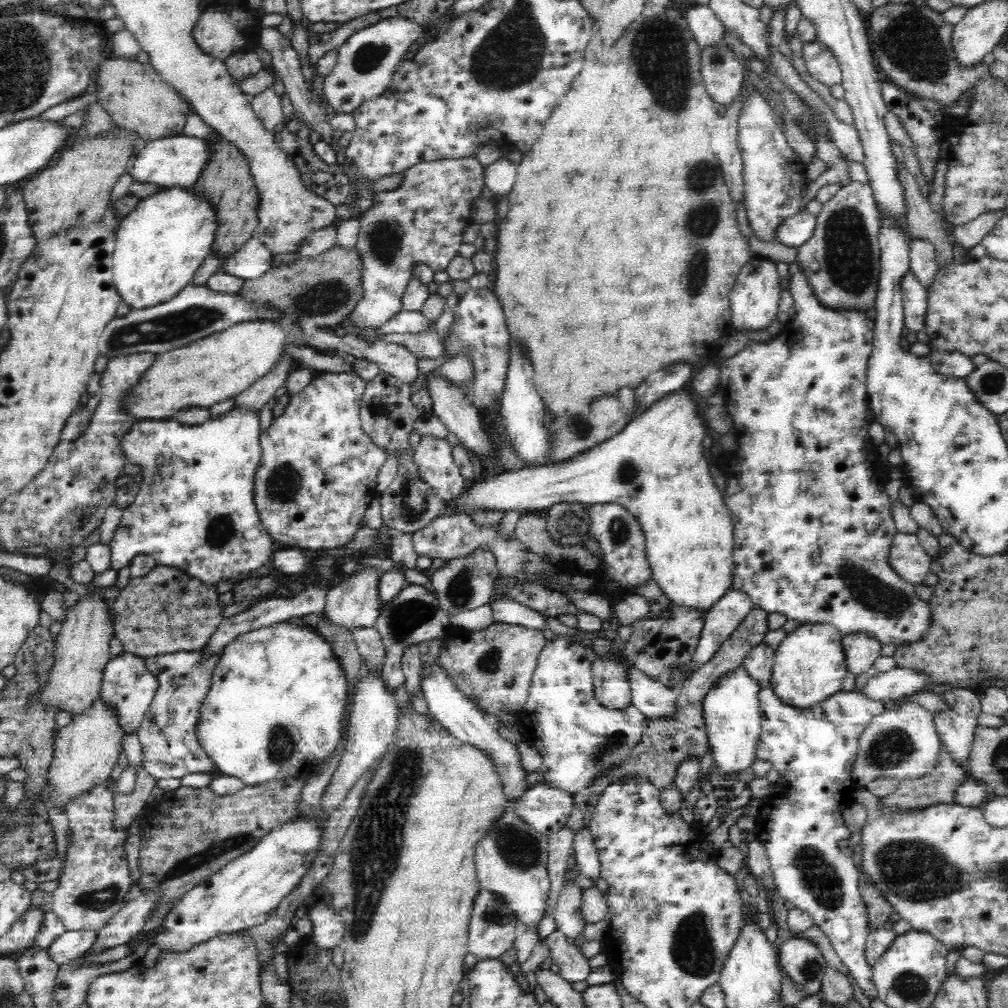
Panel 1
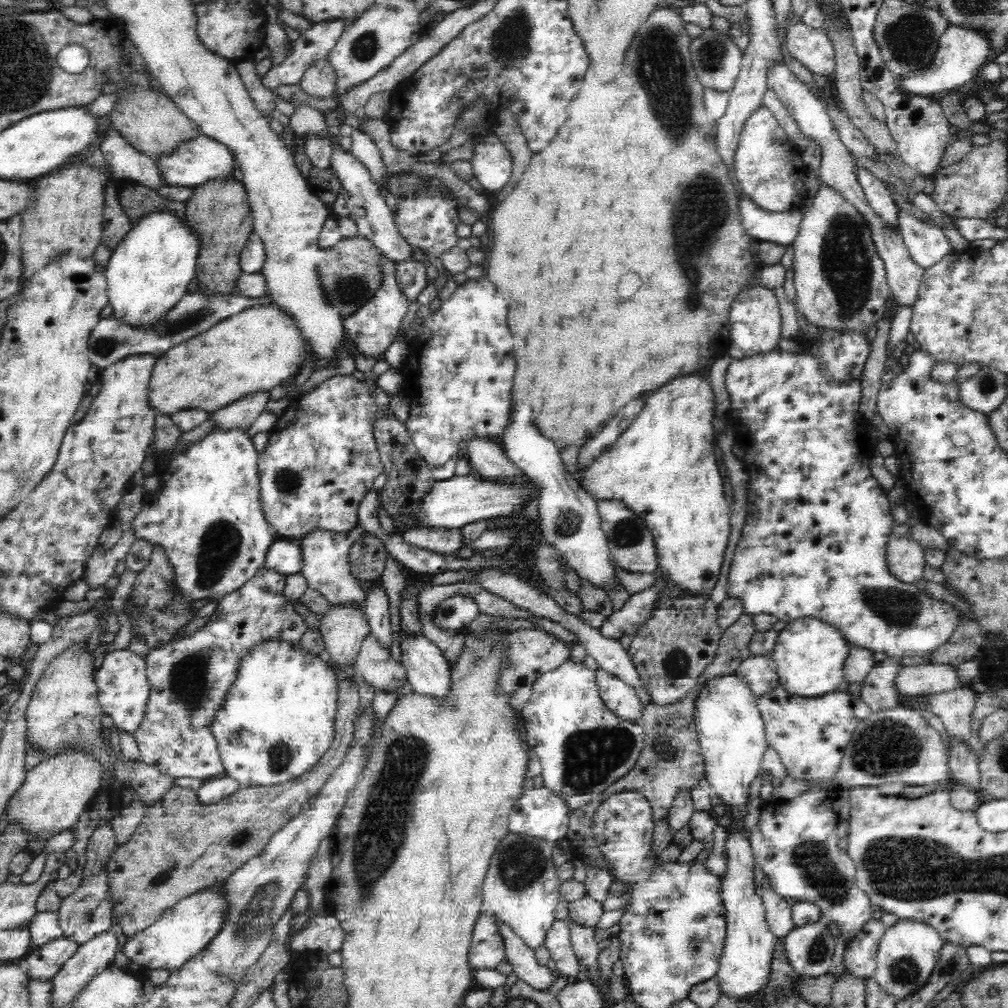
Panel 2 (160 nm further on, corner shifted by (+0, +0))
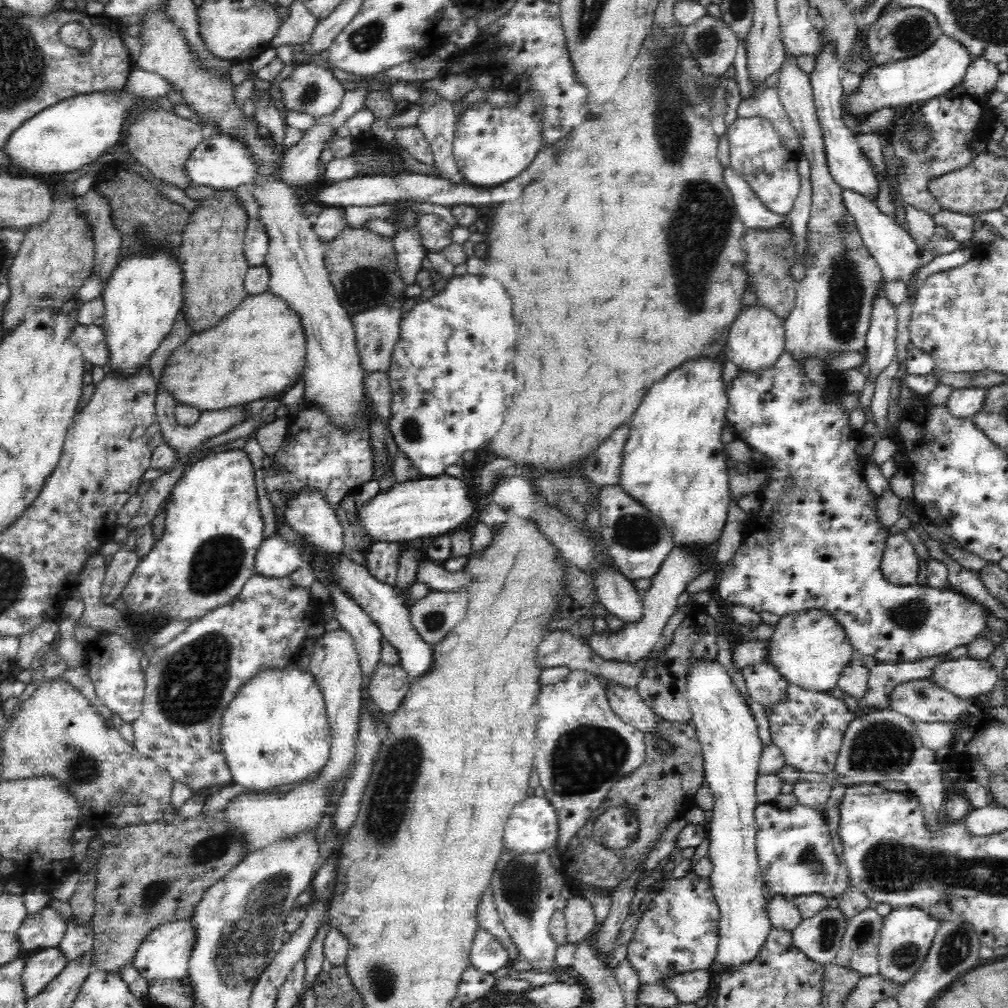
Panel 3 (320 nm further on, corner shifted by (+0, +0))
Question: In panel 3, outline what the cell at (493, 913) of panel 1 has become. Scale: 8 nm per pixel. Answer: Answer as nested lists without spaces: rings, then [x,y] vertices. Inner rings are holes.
[[[478,929],[469,954],[469,962],[480,972],[494,974],[509,962],[508,949],[492,934]]]

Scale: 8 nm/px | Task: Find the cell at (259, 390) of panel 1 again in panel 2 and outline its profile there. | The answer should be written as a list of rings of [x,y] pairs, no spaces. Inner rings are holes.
[[[268,391],[256,392],[208,413],[208,419],[212,421],[210,432],[231,428],[250,428],[254,420],[265,410],[264,406],[268,401]]]

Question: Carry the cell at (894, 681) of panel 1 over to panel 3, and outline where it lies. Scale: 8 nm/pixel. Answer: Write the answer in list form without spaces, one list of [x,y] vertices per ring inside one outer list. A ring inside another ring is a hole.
[[[963,656],[939,664],[929,678],[954,696],[972,699],[989,695],[999,674],[988,659]]]

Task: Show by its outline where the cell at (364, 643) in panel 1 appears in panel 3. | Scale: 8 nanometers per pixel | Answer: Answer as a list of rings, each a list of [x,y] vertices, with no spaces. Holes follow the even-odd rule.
[[[378,663],[369,682],[373,704],[381,712],[393,714],[402,704],[411,679],[402,666],[386,666]]]

